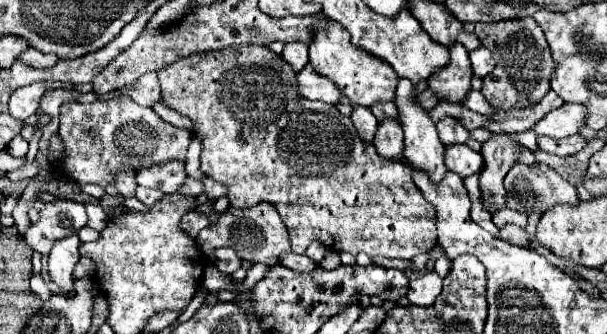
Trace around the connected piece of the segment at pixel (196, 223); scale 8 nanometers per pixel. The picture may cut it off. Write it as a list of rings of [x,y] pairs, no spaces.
[[[200,211],[188,213],[188,217],[184,219],[184,229],[186,229],[186,233],[192,233],[192,237],[196,237],[198,231],[208,225],[210,225],[210,215],[200,213]]]

